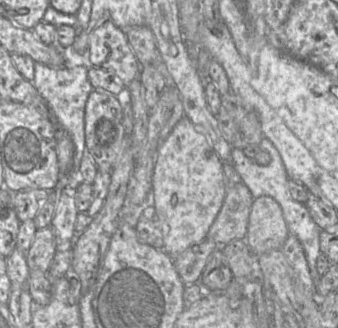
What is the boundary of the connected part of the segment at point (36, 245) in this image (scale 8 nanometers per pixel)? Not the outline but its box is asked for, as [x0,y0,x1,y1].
[26,226,56,273]

